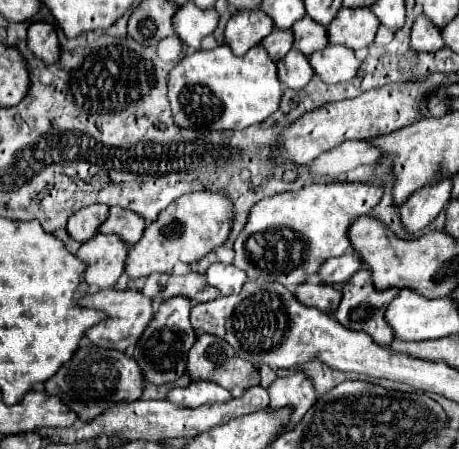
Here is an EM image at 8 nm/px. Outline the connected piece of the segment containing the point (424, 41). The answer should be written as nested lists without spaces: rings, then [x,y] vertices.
[[[425,16],[415,18],[415,22],[411,26],[409,44],[415,52],[435,52],[435,50],[443,48],[439,28],[435,24],[431,24]]]

